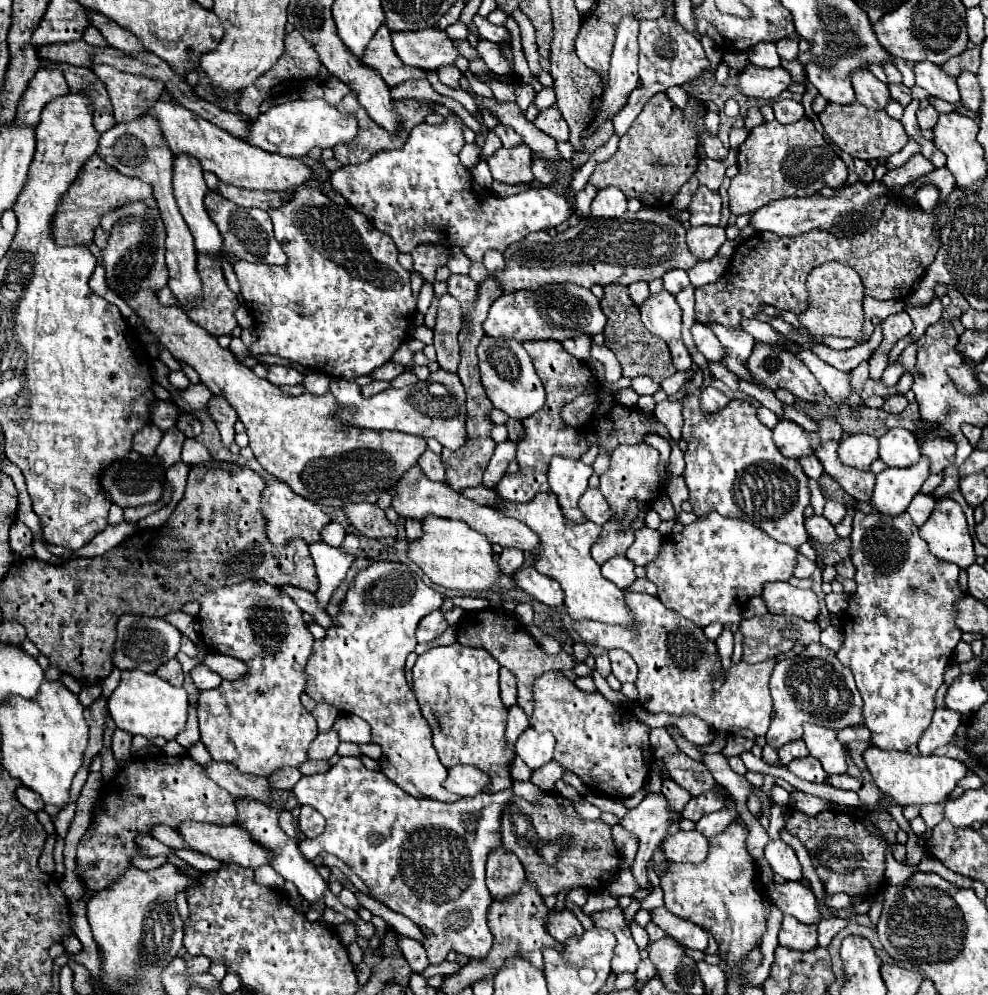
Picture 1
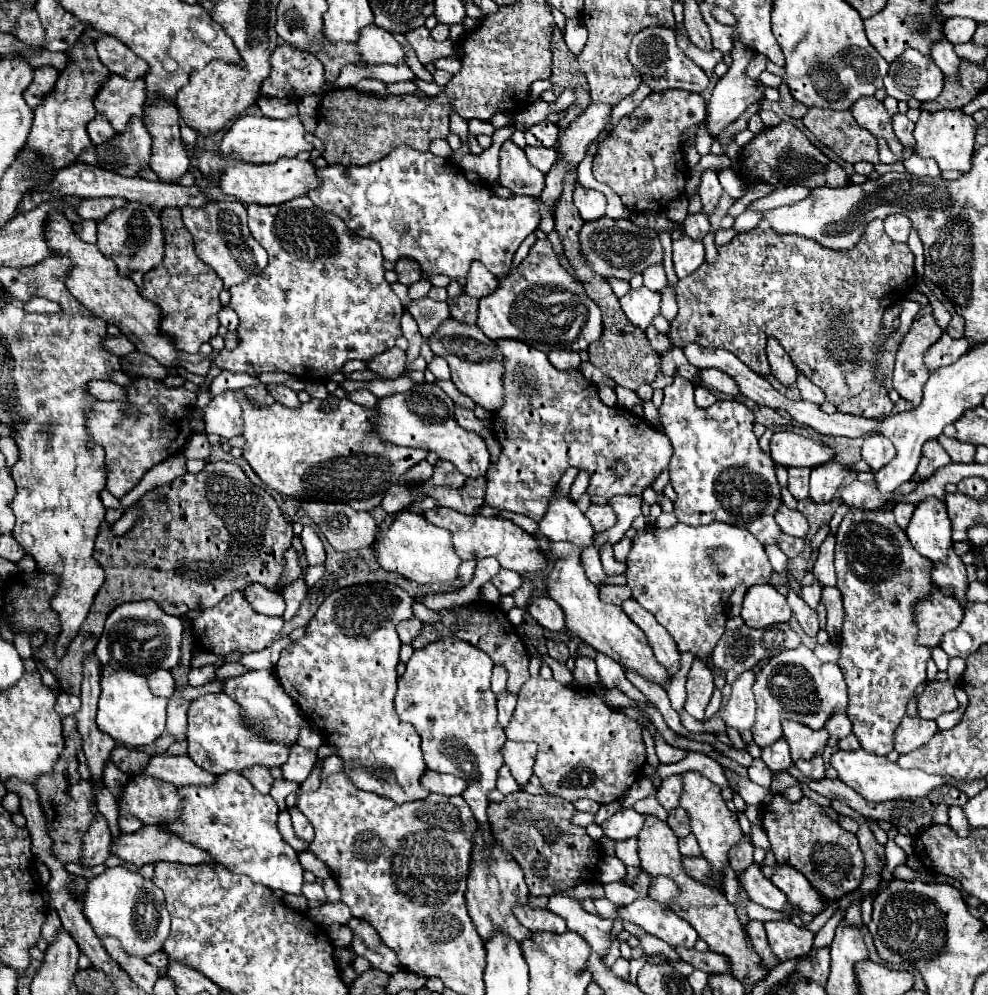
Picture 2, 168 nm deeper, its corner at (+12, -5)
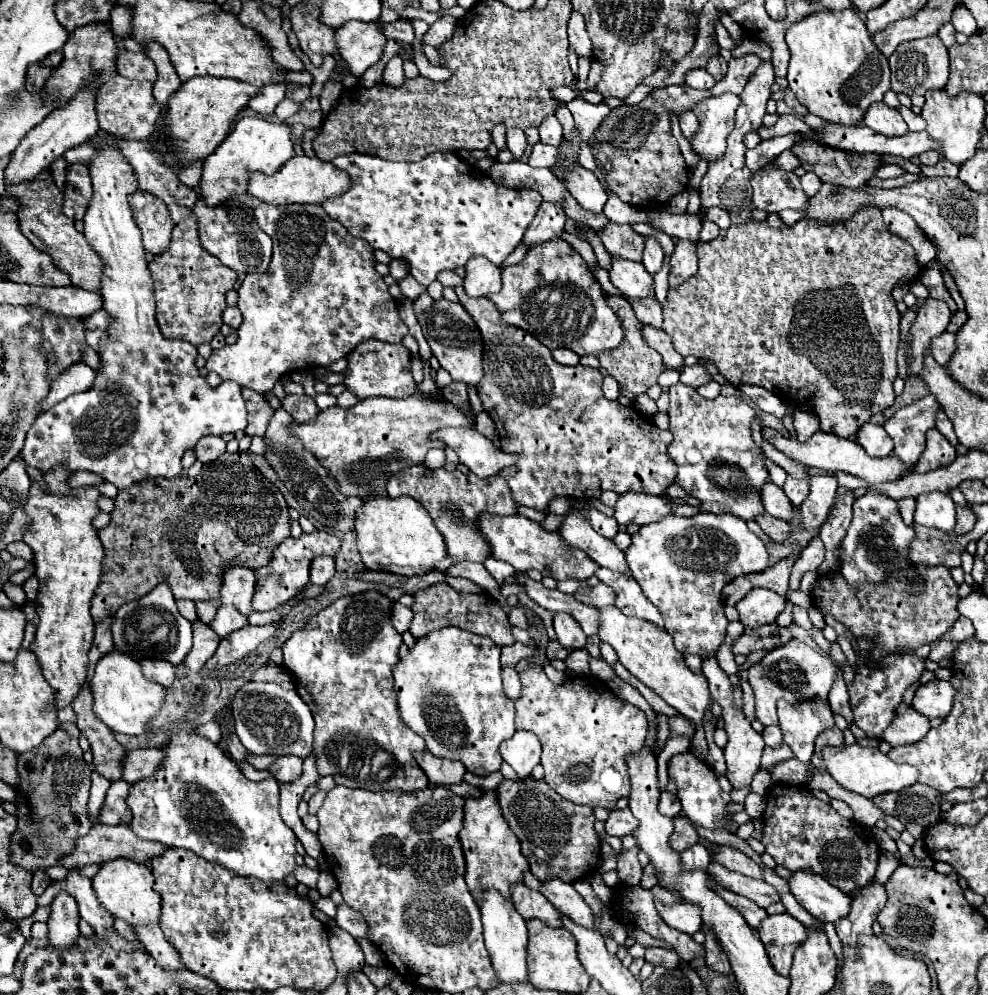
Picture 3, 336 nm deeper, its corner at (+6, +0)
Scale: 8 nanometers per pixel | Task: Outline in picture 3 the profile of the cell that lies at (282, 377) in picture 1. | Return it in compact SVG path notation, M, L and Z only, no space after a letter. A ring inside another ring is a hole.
M286 395L282 399L282 409L286 409L296 421L312 421L318 413L318 407L308 395Z

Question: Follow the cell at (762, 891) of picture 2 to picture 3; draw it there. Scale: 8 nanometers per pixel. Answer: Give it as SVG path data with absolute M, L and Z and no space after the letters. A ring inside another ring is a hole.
M718 847L716 849L716 855L714 855L714 861L722 863L726 869L730 871L738 871L742 875L748 875L752 879L764 879L762 873L762 865L756 863L754 859L750 859L748 855L744 855L742 851L738 849L732 849L732 847Z

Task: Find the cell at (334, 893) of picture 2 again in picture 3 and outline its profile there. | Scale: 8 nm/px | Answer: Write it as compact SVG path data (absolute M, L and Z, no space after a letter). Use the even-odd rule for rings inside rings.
M322 871L322 873L320 873L320 879L318 879L318 893L320 893L322 897L328 897L336 887L338 887L338 883L336 883L334 875L328 873L328 871Z

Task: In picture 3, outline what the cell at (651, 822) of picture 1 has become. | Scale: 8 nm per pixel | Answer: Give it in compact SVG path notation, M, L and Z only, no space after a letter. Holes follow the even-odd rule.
M628 807L622 811L610 811L610 817L606 819L606 833L616 835L616 837L624 837L624 835L634 833L636 825L638 825L638 821Z

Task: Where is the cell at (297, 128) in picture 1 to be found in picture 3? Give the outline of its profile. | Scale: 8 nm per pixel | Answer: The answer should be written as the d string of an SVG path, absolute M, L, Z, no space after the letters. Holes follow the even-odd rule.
M242 117L228 133L226 141L218 145L218 149L204 159L204 169L200 179L204 203L220 205L230 195L246 193L246 179L250 171L262 171L272 175L292 155L294 155L294 141L292 141L290 123L272 123L260 117Z

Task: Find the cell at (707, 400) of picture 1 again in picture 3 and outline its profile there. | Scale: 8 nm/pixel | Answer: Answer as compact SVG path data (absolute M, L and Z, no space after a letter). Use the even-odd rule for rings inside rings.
M710 381L710 383L706 383L704 387L698 387L698 393L700 393L704 399L716 399L716 397L720 395L720 383Z

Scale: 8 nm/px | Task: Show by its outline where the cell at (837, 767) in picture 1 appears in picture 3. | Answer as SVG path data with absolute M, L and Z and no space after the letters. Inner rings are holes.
M814 699L800 705L778 703L780 729L784 733L784 743L794 751L794 757L808 763L814 753L814 741L820 731L834 727L834 715L828 703Z

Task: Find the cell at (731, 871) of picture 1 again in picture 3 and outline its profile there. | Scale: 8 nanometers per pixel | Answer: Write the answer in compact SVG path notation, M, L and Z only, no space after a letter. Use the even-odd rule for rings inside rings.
M680 753L674 755L668 761L668 775L676 781L678 787L678 799L682 801L682 813L696 825L704 829L724 829L730 823L730 813L726 809L726 801L722 799L722 789L718 785L716 773L700 759L696 759L692 753Z

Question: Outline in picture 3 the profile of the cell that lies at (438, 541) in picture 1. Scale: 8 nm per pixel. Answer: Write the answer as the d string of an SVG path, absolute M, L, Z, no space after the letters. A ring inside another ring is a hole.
M374 497L364 503L356 517L358 551L370 571L388 571L402 577L424 575L448 557L444 535L438 533L428 511L412 497Z

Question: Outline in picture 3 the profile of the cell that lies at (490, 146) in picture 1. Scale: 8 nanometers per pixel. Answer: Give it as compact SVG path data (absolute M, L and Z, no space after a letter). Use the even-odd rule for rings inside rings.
M508 129L506 131L506 145L508 149L512 151L512 155L516 159L520 159L524 155L524 149L526 149L526 137L524 137L524 131L522 129Z

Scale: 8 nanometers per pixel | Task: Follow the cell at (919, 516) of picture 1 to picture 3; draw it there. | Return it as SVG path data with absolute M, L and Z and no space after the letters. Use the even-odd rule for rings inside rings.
M906 497L906 499L900 499L898 501L898 509L900 509L900 515L904 519L906 525L912 525L912 515L914 515L914 505L916 505L916 499L912 497Z

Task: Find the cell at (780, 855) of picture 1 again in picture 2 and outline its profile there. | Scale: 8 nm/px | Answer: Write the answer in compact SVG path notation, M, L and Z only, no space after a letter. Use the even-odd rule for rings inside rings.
M776 866L772 882L778 890L786 894L788 904L798 906L802 912L816 916L824 910L826 900L822 898L822 894L816 892L816 888L806 880L806 876L792 866Z

